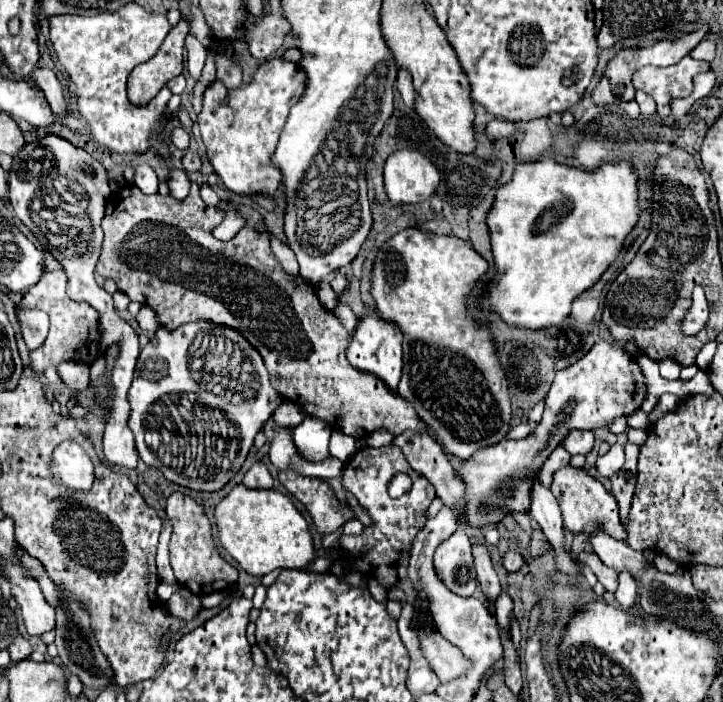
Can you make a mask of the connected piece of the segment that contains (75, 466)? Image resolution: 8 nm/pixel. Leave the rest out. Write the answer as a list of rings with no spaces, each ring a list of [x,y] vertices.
[[[64,441],[54,450],[52,480],[76,490],[88,490],[92,486],[94,466],[79,444]]]

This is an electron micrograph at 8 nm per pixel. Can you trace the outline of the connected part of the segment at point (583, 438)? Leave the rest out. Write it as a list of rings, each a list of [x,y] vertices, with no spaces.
[[[574,430],[566,434],[566,440],[562,440],[562,446],[574,456],[574,454],[588,454],[594,446],[594,434],[588,430]]]

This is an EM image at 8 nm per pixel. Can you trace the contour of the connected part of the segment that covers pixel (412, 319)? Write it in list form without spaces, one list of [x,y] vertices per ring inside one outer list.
[[[410,226],[410,228],[404,228],[400,232],[396,232],[394,236],[390,236],[388,240],[384,240],[380,244],[380,250],[370,266],[370,292],[372,292],[372,298],[376,302],[376,310],[380,312],[380,316],[384,320],[392,320],[398,324],[398,328],[402,330],[404,334],[404,370],[402,370],[402,380],[398,384],[398,394],[404,396],[418,412],[418,416],[424,420],[426,426],[430,426],[430,430],[434,432],[434,438],[454,456],[462,458],[462,460],[468,460],[472,456],[472,452],[476,452],[478,448],[488,448],[492,444],[498,444],[506,432],[510,430],[510,396],[508,396],[508,386],[506,386],[506,374],[498,362],[498,354],[494,350],[494,342],[492,342],[492,336],[490,332],[486,330],[486,326],[480,326],[478,320],[474,316],[470,316],[464,308],[464,302],[466,302],[466,294],[472,290],[474,282],[488,270],[488,262],[472,248],[470,242],[464,242],[462,238],[458,236],[438,236],[438,234],[432,234],[432,232],[424,232],[420,230],[418,226]]]

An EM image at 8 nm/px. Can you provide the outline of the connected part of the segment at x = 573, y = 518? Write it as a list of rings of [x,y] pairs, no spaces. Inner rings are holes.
[[[572,466],[560,468],[558,472],[554,472],[550,490],[554,492],[554,496],[560,504],[560,510],[564,516],[564,528],[570,530],[574,536],[590,532],[590,528],[594,528],[594,520],[600,520],[602,528],[606,528],[606,532],[610,532],[610,536],[614,536],[618,540],[626,540],[626,528],[620,524],[618,504],[616,504],[614,496],[610,492],[606,492],[602,482],[598,478],[590,476],[584,468],[572,468]]]

